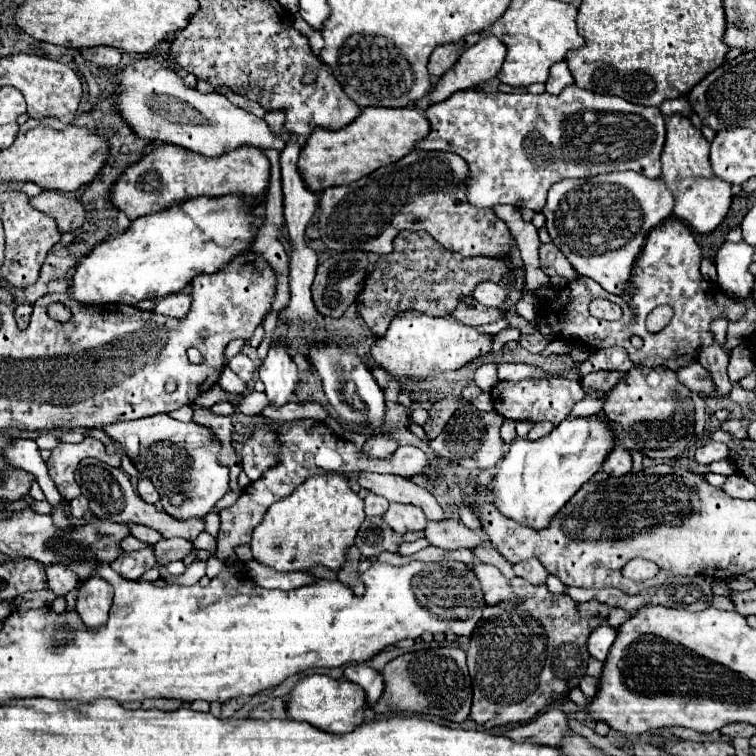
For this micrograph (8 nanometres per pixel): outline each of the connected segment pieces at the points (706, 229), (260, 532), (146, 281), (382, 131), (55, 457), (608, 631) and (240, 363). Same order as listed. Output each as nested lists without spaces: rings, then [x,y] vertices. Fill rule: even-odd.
[[[682,115],[666,117],[666,145],[662,151],[662,179],[668,185],[670,193],[674,195],[674,217],[688,223],[692,231],[698,235],[710,235],[726,217],[732,193],[730,185],[720,181],[708,161],[710,143],[704,139],[704,135],[692,127],[690,119]]]
[[[334,471],[312,475],[304,485],[270,505],[264,521],[254,529],[252,555],[276,571],[302,571],[316,565],[338,569],[344,563],[344,553],[354,545],[364,517],[364,501],[350,489],[348,477]]]
[[[196,197],[166,211],[138,217],[118,237],[94,245],[74,267],[70,277],[70,299],[80,305],[126,303],[138,305],[146,299],[166,297],[184,289],[196,273],[214,273],[222,269],[236,253],[248,251],[254,239],[252,231],[254,203],[242,197]]]
[[[364,107],[362,113],[344,129],[324,131],[316,129],[308,137],[308,147],[300,151],[298,169],[312,191],[324,191],[332,185],[354,183],[360,177],[376,171],[382,165],[392,165],[416,149],[416,141],[422,141],[430,133],[430,121],[420,107],[388,109],[388,107]]]
[[[86,437],[78,445],[60,443],[58,447],[54,447],[54,450],[52,450],[52,458],[48,461],[48,473],[56,483],[60,495],[66,501],[70,501],[72,497],[78,495],[78,485],[76,485],[76,479],[74,479],[74,471],[76,471],[78,463],[84,457],[92,457],[92,455],[96,455],[100,461],[104,461],[108,465],[120,467],[120,455],[118,453],[106,455],[104,443],[98,441],[98,439],[92,439],[92,437]]]
[[[600,625],[596,631],[592,631],[592,637],[588,639],[588,651],[598,661],[606,661],[608,651],[616,639],[616,629],[610,625]]]
[[[238,353],[238,355],[234,355],[232,359],[230,359],[230,363],[228,363],[228,367],[244,381],[244,383],[248,383],[248,381],[252,381],[252,377],[254,377],[254,371],[256,371],[256,365],[250,361],[250,357],[246,357],[244,353]]]

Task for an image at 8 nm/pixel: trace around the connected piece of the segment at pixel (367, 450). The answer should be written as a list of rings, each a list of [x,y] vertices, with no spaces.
[[[380,435],[380,437],[368,437],[368,441],[364,443],[362,451],[366,457],[372,457],[372,459],[386,459],[390,457],[394,451],[396,451],[396,441],[386,437],[386,435]]]

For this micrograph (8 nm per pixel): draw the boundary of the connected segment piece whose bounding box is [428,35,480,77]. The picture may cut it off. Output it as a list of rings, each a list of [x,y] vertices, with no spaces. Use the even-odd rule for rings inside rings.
[[[468,35],[460,41],[456,41],[454,45],[440,45],[434,49],[432,57],[430,57],[430,63],[428,63],[428,73],[434,75],[434,77],[442,77],[448,69],[452,69],[456,65],[456,61],[460,59],[460,55],[478,41],[480,37],[478,35]]]

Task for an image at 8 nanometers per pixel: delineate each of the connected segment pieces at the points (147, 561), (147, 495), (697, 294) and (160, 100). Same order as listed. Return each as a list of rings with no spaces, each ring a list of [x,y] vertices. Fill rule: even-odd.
[[[146,547],[142,551],[130,551],[130,553],[124,553],[122,557],[118,557],[110,567],[120,573],[122,577],[126,579],[140,579],[144,571],[148,571],[150,567],[156,565],[156,559],[154,559],[154,553],[152,553],[152,547]]]
[[[140,479],[138,481],[138,493],[140,497],[146,501],[146,503],[156,503],[160,497],[158,497],[158,491],[154,489],[154,485],[148,481],[148,479]]]
[[[668,219],[668,221],[664,221],[662,225],[658,225],[656,229],[652,229],[652,233],[648,235],[648,241],[646,241],[646,245],[644,245],[644,249],[642,249],[638,261],[646,261],[646,269],[644,269],[644,265],[640,267],[640,263],[636,263],[636,271],[634,271],[634,275],[632,275],[632,279],[630,279],[628,293],[624,293],[624,295],[610,295],[610,293],[604,291],[596,281],[584,279],[584,277],[580,277],[580,281],[574,281],[574,285],[566,285],[564,289],[560,289],[556,301],[552,301],[552,303],[548,303],[548,305],[544,307],[544,309],[546,309],[546,321],[548,321],[548,325],[550,325],[552,333],[554,333],[554,337],[560,337],[560,333],[562,333],[564,339],[570,339],[570,337],[578,339],[578,333],[580,333],[580,335],[582,335],[592,347],[596,347],[596,349],[614,347],[614,345],[624,347],[624,349],[628,351],[630,359],[634,359],[634,363],[640,365],[640,367],[658,367],[658,365],[664,365],[664,367],[668,367],[668,369],[676,371],[678,367],[684,367],[684,365],[688,365],[688,363],[692,363],[692,361],[698,361],[700,349],[702,349],[704,345],[710,345],[710,343],[712,343],[710,321],[712,321],[714,317],[726,315],[730,321],[736,321],[736,319],[744,313],[744,303],[742,303],[742,301],[732,301],[730,297],[724,297],[724,293],[718,289],[716,283],[712,283],[712,285],[708,283],[708,297],[706,297],[706,279],[704,279],[702,273],[700,273],[702,251],[700,251],[700,247],[698,247],[698,243],[694,241],[694,235],[692,235],[692,231],[688,229],[688,225],[680,225],[680,221],[676,221],[676,219]],[[596,295],[604,295],[606,299],[610,299],[610,301],[614,301],[614,303],[618,303],[618,305],[622,307],[622,317],[620,317],[620,321],[604,321],[604,319],[596,319],[596,317],[590,315],[588,305],[590,305],[590,301],[592,301]],[[658,305],[670,305],[670,307],[674,309],[672,321],[670,321],[662,331],[658,331],[658,333],[648,333],[648,331],[646,331],[646,325],[644,325],[646,315],[648,315],[654,307],[658,307]],[[632,335],[640,335],[640,337],[644,339],[642,349],[632,347],[632,343],[630,343],[630,337],[632,337]]]
[[[140,59],[128,65],[118,75],[118,79],[122,87],[118,109],[140,137],[174,143],[206,157],[218,157],[244,145],[258,147],[262,151],[282,151],[286,147],[288,135],[272,133],[264,119],[258,119],[256,115],[240,107],[234,107],[220,93],[202,95],[196,89],[184,87],[182,79],[172,69],[162,67],[154,59]]]

